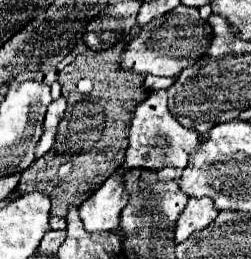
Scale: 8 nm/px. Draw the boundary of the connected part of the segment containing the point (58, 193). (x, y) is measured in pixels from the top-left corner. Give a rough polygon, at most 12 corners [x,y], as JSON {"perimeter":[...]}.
{"perimeter":[[126,46],[86,50],[60,72],[66,114],[22,194],[66,216],[124,164],[146,76]]}

